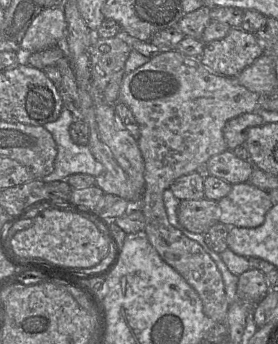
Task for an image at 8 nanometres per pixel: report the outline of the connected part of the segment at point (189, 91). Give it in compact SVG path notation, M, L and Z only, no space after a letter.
M176 50L159 52L142 66L125 74L119 91L119 101L130 108L139 127L137 144L145 166L145 186L140 198L140 209L145 217L144 233L159 256L197 292L204 314L217 323L225 323L229 307L222 275L201 245L170 224L163 193L177 178L202 170L212 156L227 150L223 136L226 122L244 113L258 113L262 99L259 94L242 86L236 77L215 74L202 64L199 56L181 54Z

